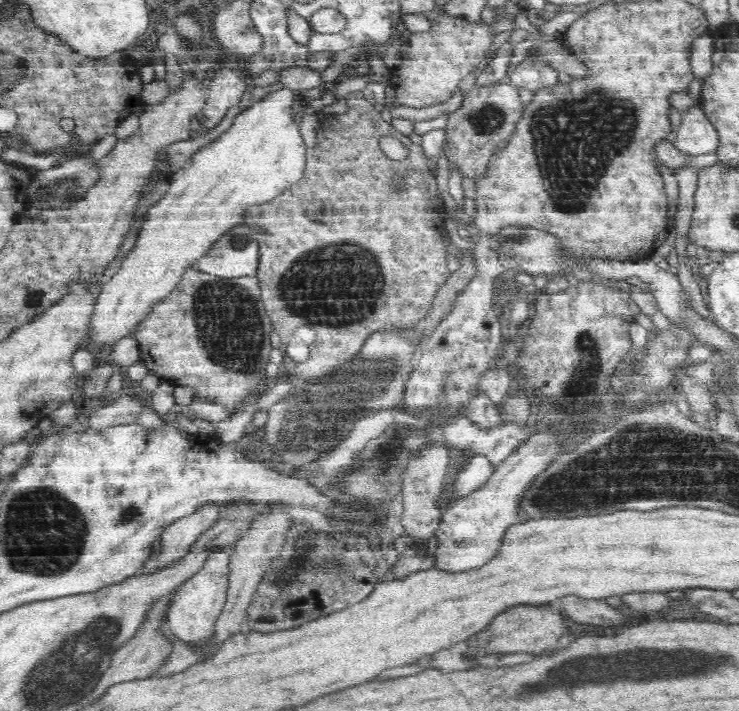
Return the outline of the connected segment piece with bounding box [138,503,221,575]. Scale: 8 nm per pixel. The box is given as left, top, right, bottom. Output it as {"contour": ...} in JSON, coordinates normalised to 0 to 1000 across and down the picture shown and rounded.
{"contour":[[[279,707],[229,737],[217,752],[217,779],[200,783],[187,807],[206,809],[248,786],[268,755],[296,730],[298,720],[294,709]]]}

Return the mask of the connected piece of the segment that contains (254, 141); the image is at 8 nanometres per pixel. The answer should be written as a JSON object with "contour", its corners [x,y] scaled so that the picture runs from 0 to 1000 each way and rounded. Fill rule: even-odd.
{"contour":[[[382,124],[365,131],[360,138],[321,158],[314,177],[292,198],[276,204],[263,214],[257,228],[235,242],[227,267],[202,293],[195,304],[181,349],[168,360],[165,368],[135,404],[130,430],[120,450],[119,484],[138,487],[138,501],[130,509],[143,509],[150,505],[152,489],[164,477],[176,471],[200,443],[211,428],[226,421],[245,397],[253,376],[273,363],[290,343],[314,318],[329,315],[327,298],[341,287],[355,287],[373,278],[390,259],[406,253],[414,228],[414,204],[405,184],[405,167],[392,152],[398,143],[395,127]]]}

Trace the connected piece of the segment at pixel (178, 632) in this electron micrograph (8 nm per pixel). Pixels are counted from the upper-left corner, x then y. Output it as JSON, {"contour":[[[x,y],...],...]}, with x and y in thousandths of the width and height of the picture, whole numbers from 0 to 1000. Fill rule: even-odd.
{"contour":[[[313,769],[290,771],[275,797],[238,828],[225,864],[225,886],[235,892],[238,900],[265,910],[272,931],[279,931],[298,910],[298,903],[290,900],[292,889],[290,880],[307,842],[313,782]],[[276,847],[279,847],[279,858],[276,858]]]}

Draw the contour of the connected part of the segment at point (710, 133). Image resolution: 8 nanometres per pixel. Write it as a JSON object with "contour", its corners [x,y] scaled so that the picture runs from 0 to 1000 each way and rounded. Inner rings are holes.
{"contour":[[[946,145],[928,156],[920,156],[922,169],[916,180],[912,207],[923,217],[945,219],[966,215],[973,198],[969,193],[966,176],[957,169],[954,158]]]}

